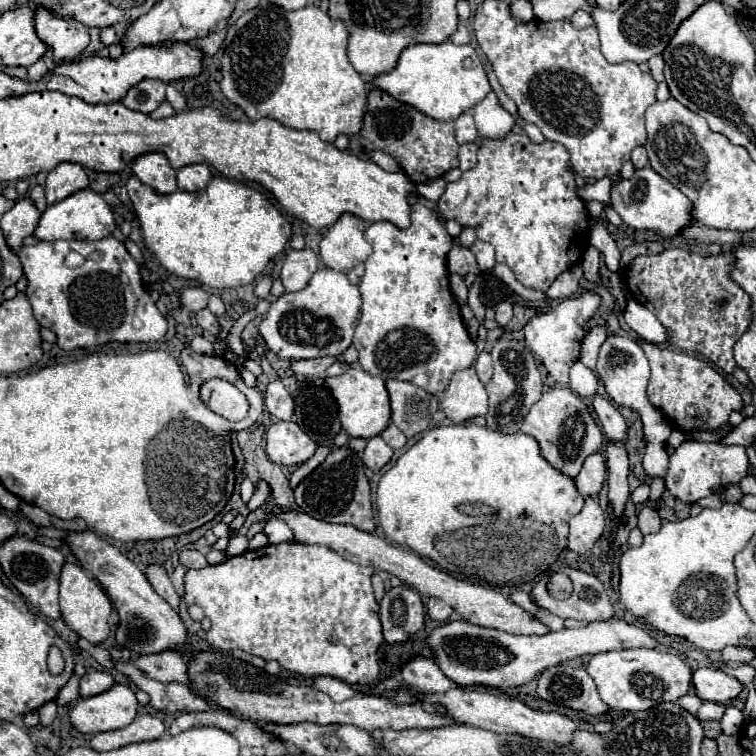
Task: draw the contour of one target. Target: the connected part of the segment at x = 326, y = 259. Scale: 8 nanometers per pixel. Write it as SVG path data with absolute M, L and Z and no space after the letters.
M349 213L341 215L323 237L319 255L325 267L341 273L363 263L371 255L371 245L365 241L365 221Z

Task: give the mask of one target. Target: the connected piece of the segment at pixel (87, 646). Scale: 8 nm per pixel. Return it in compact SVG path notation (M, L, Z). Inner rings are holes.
M79 637L77 645L79 645L81 649L85 649L87 653L91 653L91 655L97 659L99 665L103 665L105 669L113 669L115 661L111 659L111 653L109 653L107 649L103 649L103 647L99 647L99 645L91 645L91 643L89 643L87 639L83 639L83 637Z

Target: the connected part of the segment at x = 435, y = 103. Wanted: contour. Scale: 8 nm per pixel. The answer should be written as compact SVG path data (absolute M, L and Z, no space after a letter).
M415 43L401 51L397 65L383 75L373 77L373 87L389 93L393 99L415 107L417 111L437 121L453 121L463 111L471 109L491 91L483 63L471 45L445 43Z

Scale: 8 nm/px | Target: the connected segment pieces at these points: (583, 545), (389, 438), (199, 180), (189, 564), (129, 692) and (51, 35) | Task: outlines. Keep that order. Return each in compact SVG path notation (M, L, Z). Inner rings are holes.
M587 497L581 513L569 521L569 543L567 547L575 553L587 553L595 541L601 537L606 525L606 517L595 497Z
M393 423L387 425L387 429L381 433L381 437L383 437L385 443L387 443L389 447L393 447L393 449L401 449L401 447L407 443L405 433L403 433L399 427L395 427Z
M205 163L185 165L177 171L177 187L181 191L203 191L211 179L211 169Z
M183 549L183 551L179 551L179 557L181 557L181 565L185 565L187 569L199 569L199 567L207 565L205 555L195 549Z
M125 683L79 701L71 711L71 723L81 733L99 733L127 727L139 709L135 691Z
M47 9L35 11L35 31L37 37L53 51L53 59L57 63L73 61L89 45L85 25L75 19L55 17Z

